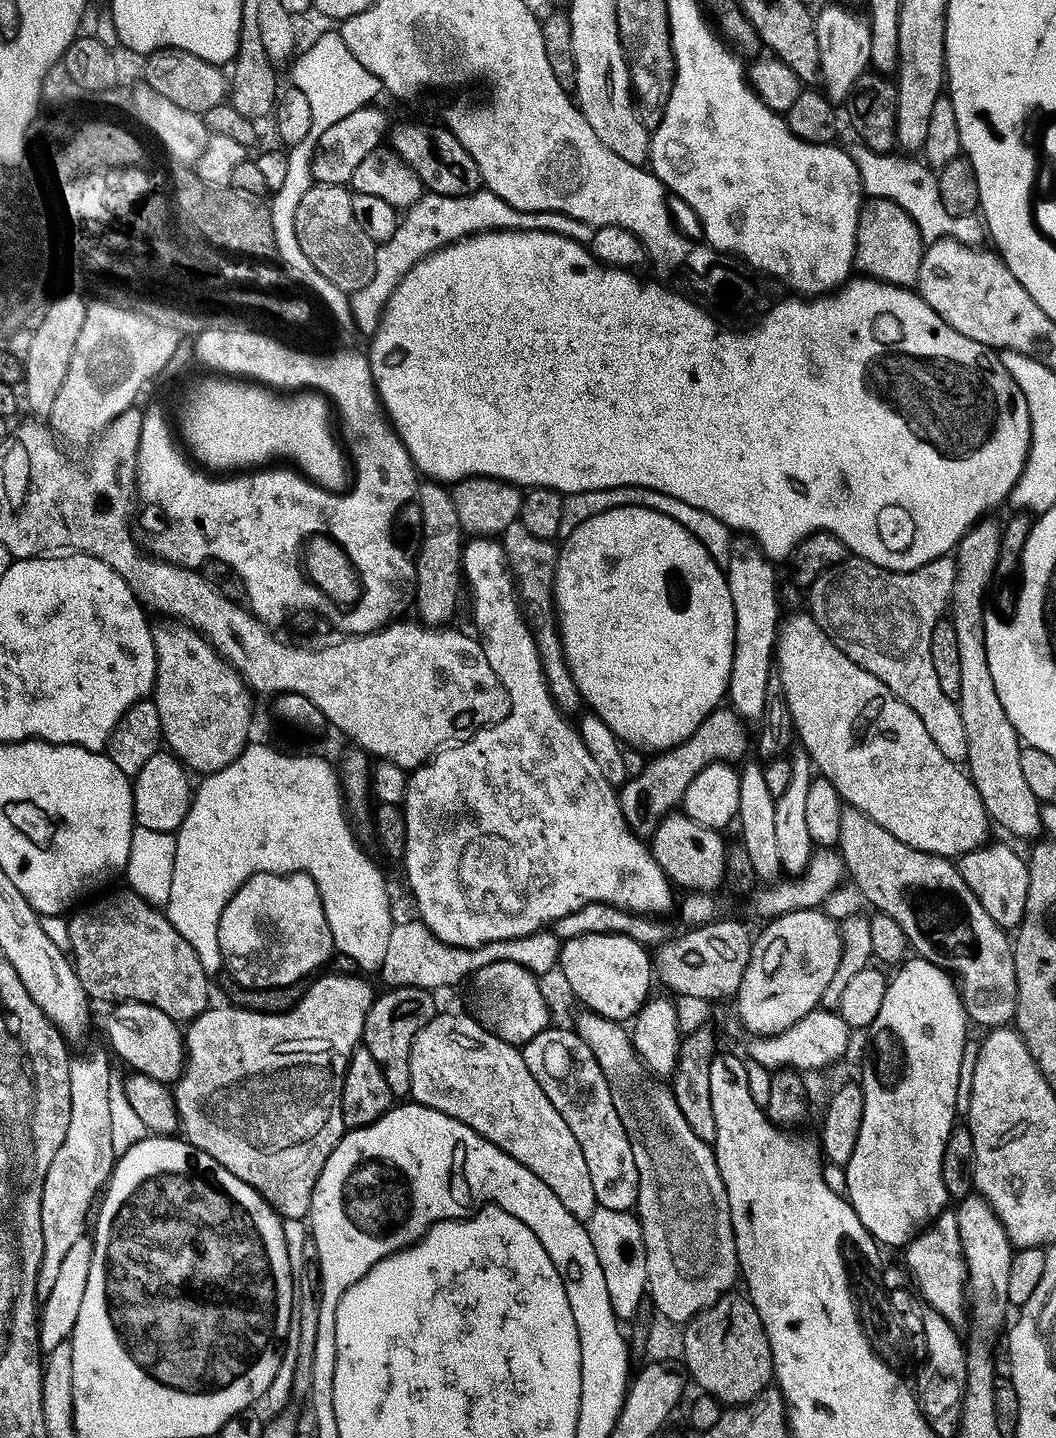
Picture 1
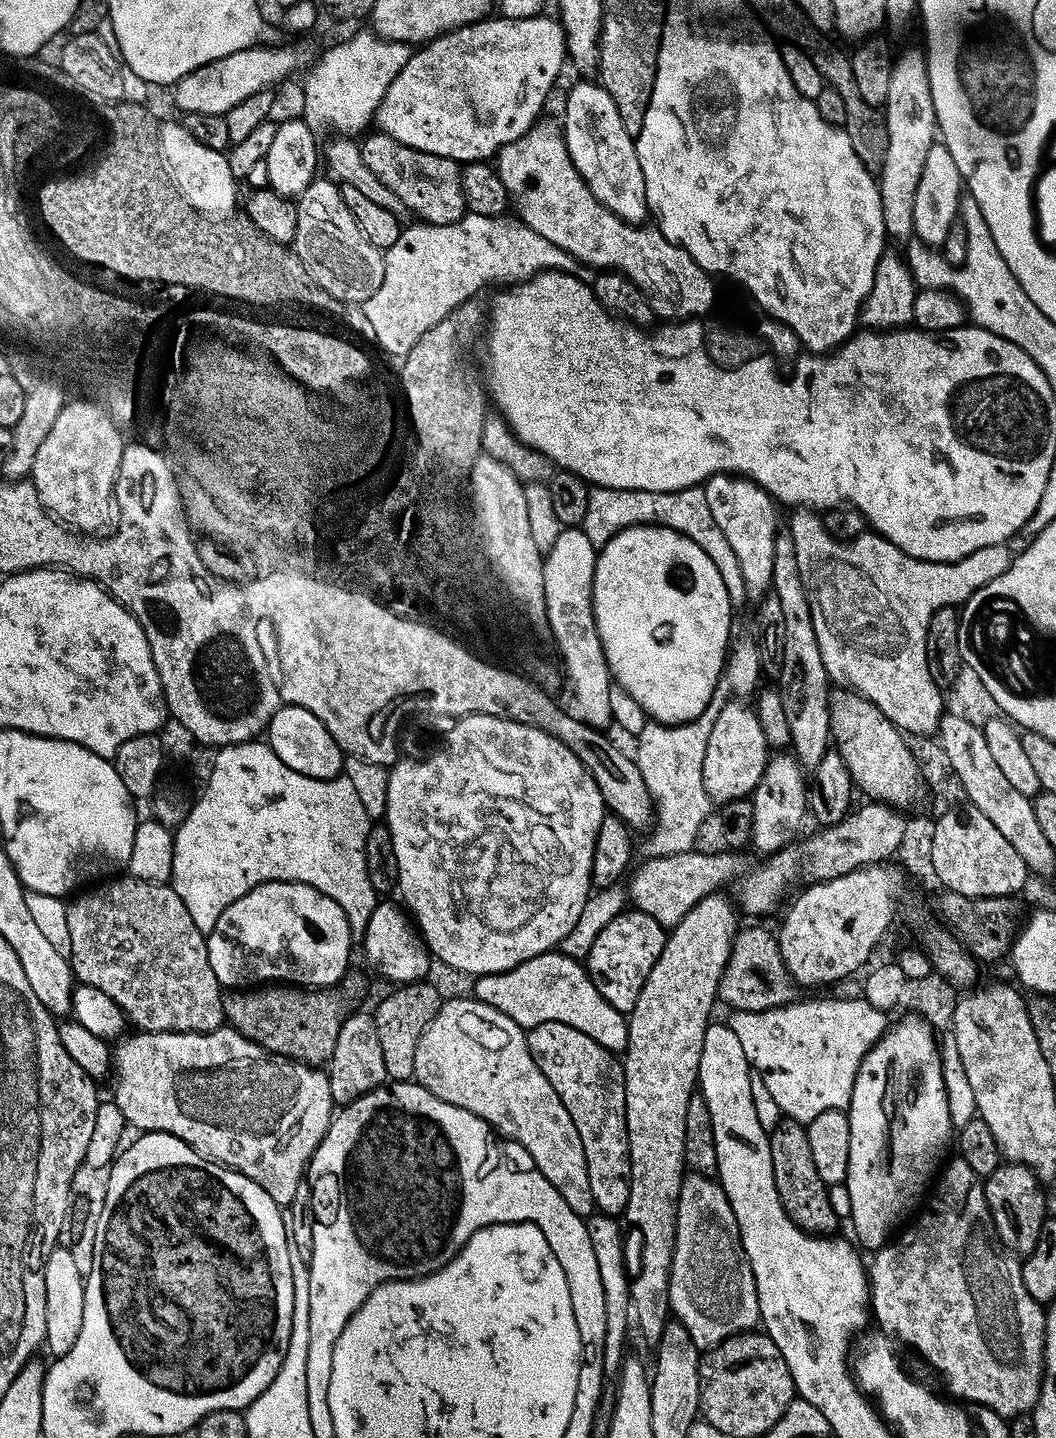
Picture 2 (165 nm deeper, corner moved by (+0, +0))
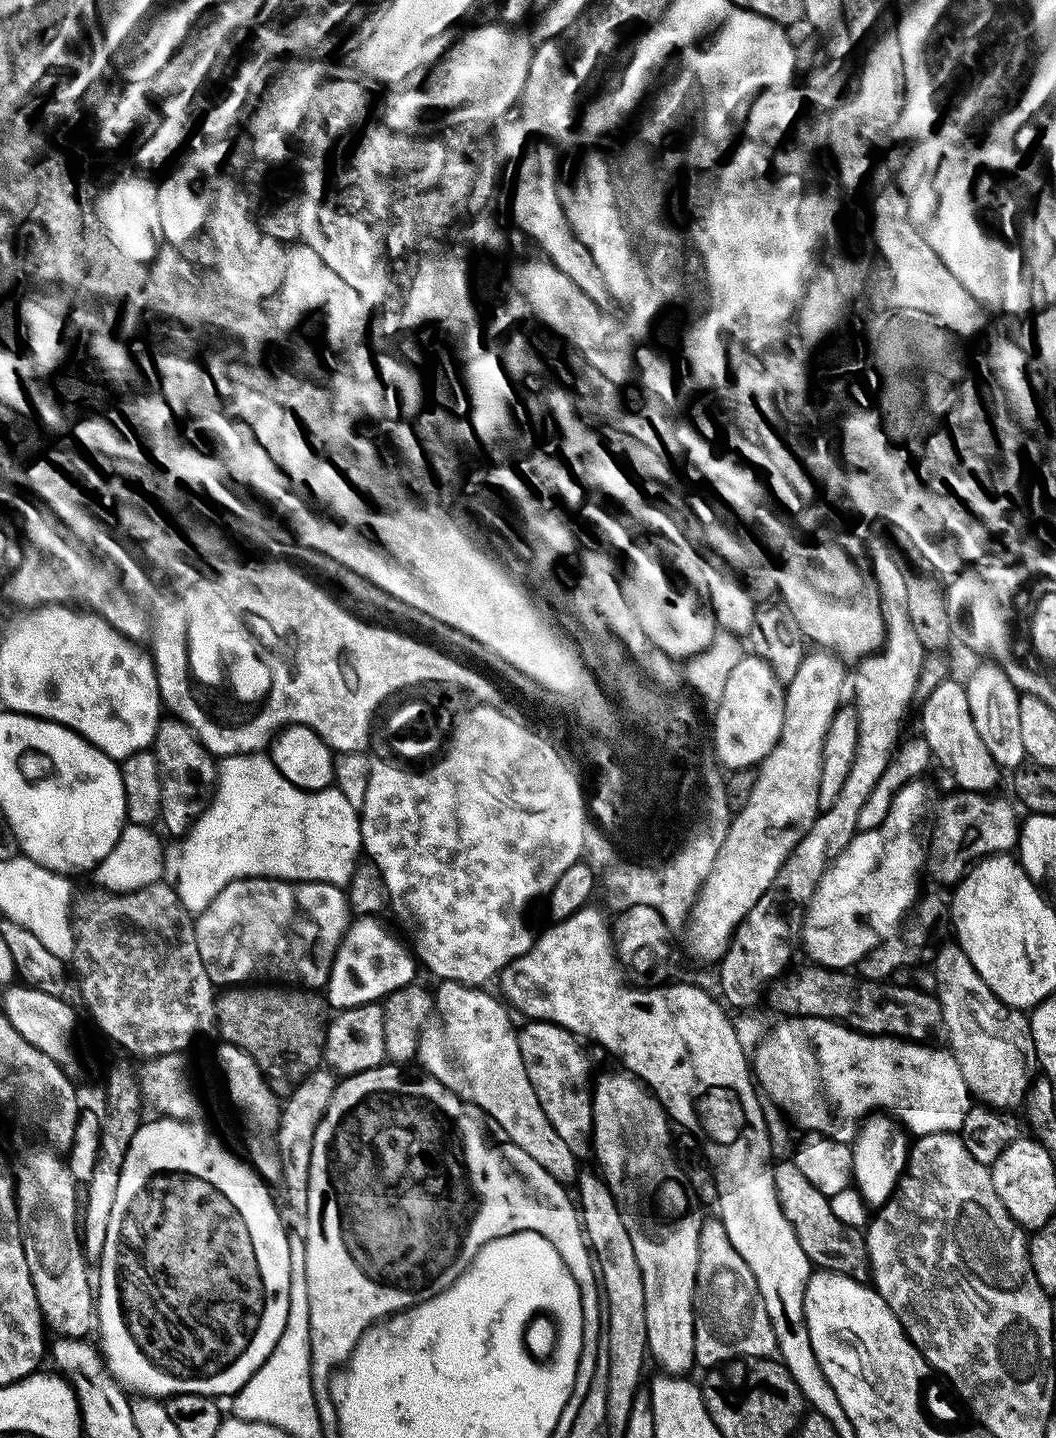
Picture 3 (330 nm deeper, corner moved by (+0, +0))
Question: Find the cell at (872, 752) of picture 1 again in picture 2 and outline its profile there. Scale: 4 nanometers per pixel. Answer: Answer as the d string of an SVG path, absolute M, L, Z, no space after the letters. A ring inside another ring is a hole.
M836 690L830 696L830 718L834 751L846 762L853 785L865 792L867 799L891 804L897 810L908 807L926 791L919 764L911 753L905 733L866 697L851 690Z

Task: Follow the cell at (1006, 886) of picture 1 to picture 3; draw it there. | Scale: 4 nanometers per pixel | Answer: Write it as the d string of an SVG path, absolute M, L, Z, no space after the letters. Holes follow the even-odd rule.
M954 792L945 802L944 809L941 807L935 817L926 861L927 875L930 874L938 883L949 886L959 884L970 868L989 856L1011 853L1020 838L1020 824L1012 809L1011 799L999 800L996 794L983 792Z

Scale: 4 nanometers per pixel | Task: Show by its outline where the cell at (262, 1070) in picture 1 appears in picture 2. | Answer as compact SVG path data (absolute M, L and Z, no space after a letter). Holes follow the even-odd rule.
M229 1026L215 1028L213 1032L141 1032L137 1031L136 1036L125 1035L114 1048L114 1076L116 1072L116 1096L114 1102L118 1110L122 1110L125 1121L132 1124L136 1130L144 1132L165 1132L182 1142L186 1142L195 1152L202 1154L202 1158L213 1160L216 1164L222 1164L225 1168L234 1170L250 1182L258 1182L270 1198L281 1206L291 1205L292 1200L298 1194L298 1190L305 1181L308 1171L308 1162L316 1153L316 1148L322 1142L326 1130L332 1125L334 1105L330 1094L330 1082L327 1071L319 1067L312 1067L309 1064L300 1063L289 1057L277 1056L268 1052L260 1044L246 1039L242 1034Z

